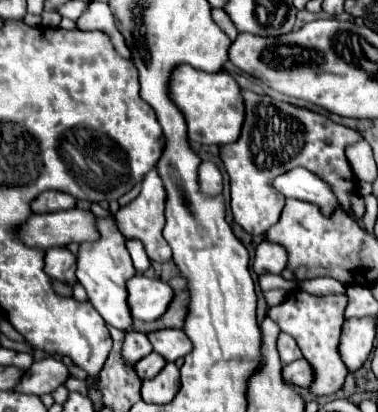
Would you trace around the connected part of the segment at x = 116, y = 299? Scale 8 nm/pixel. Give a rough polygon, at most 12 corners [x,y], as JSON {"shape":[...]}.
{"shape":[[112,215],[80,243],[76,277],[108,325],[126,331],[136,269]]}

